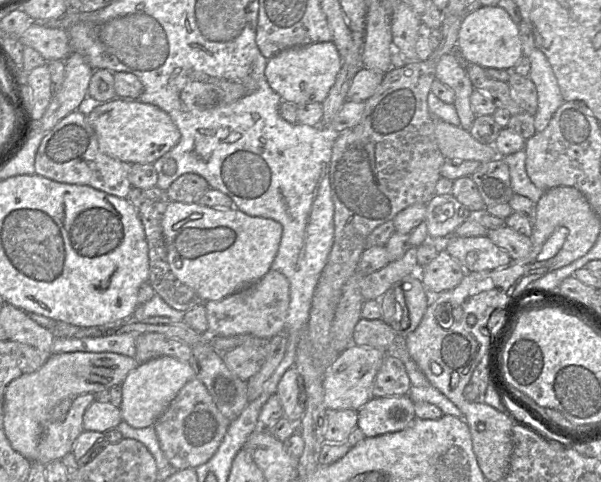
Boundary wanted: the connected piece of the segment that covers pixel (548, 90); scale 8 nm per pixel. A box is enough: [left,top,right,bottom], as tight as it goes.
[529,48,564,133]

